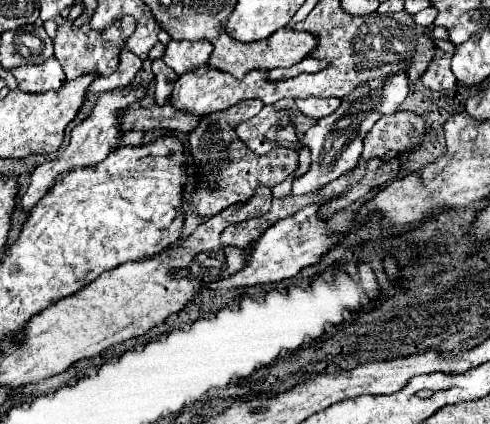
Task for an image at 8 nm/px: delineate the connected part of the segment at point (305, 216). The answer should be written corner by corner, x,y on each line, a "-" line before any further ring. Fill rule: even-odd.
307,205
295,215
277,221
273,227
269,227
257,241
251,243
247,251
245,267
237,273
233,273
227,279
209,283
209,289
243,289
243,287
255,287
263,283
281,283
283,279
295,277
303,267
315,265
323,253
337,241
337,237
329,237
329,231
325,229
325,223
317,219
319,205

